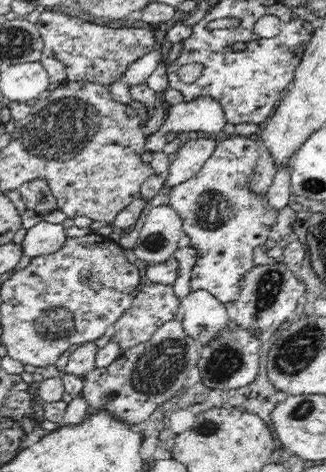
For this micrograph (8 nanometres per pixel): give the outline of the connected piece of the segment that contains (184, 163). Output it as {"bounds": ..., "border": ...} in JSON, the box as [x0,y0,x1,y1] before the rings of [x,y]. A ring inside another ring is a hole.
{"bounds":[164,136,221,191],"border":[[[208,136],[184,143],[174,153],[175,158],[164,174],[164,188],[172,191],[179,183],[189,180],[201,170],[204,162],[211,156],[221,137]]]}

